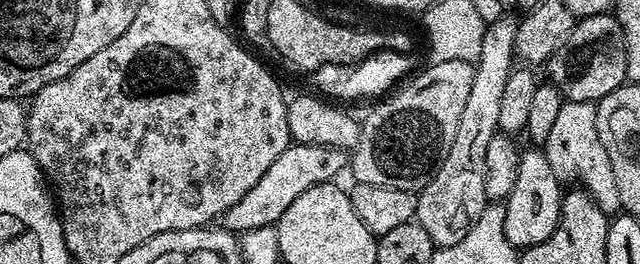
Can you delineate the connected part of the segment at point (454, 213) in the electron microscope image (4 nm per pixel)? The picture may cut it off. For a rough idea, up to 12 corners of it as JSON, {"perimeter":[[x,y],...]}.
{"perimeter":[[518,19],[488,23],[451,152],[417,194],[434,247],[485,211]]}

